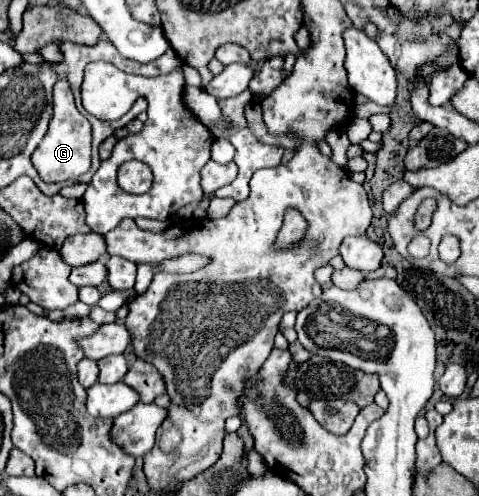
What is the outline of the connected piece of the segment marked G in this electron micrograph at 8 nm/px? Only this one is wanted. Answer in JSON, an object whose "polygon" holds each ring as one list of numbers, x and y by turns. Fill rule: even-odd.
{"polygon":[[58,80,54,86,54,118,50,120,50,128,44,140,40,142,38,150,34,150,32,154,32,164,36,172,44,182,62,182,82,176,90,168,90,142,92,142,90,122,78,112,68,82]]}

